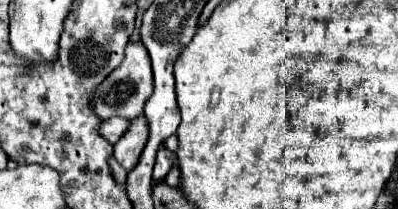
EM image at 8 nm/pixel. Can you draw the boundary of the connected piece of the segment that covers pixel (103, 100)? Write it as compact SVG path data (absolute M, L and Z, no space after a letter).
M128 43L124 61L104 79L102 85L98 85L92 93L92 107L94 113L100 119L110 119L114 115L134 119L142 115L146 99L152 95L152 67L150 67L150 55L146 55L146 47L142 43Z

